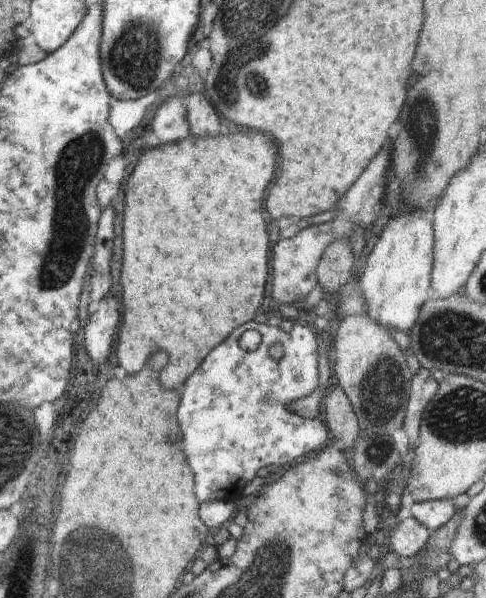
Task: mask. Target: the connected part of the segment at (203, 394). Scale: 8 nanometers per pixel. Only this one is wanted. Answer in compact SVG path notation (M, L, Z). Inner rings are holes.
M245 323L237 327L227 341L215 347L207 359L197 367L197 371L185 381L181 405L177 419L183 431L183 453L195 475L195 493L199 503L213 500L236 502L252 486L257 478L256 471L261 467L277 468L286 463L293 464L295 459L323 449L327 445L329 432L319 418L307 418L289 412L285 405L299 397L305 397L317 389L319 343L315 334L307 327L293 323L290 333L277 326ZM249 327L259 331L262 341L254 352L243 351L239 347L239 337ZM273 343L281 343L285 355L279 362L269 358L267 350Z

